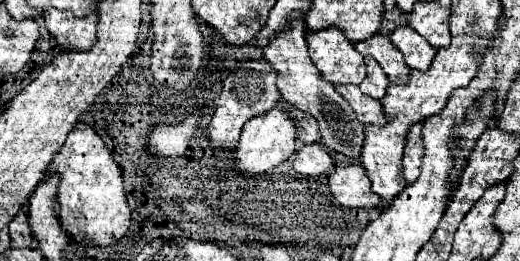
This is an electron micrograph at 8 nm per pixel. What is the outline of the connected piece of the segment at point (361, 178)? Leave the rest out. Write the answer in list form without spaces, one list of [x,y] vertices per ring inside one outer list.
[[[360,163],[342,167],[328,175],[330,193],[344,207],[364,207],[374,209],[380,203],[380,197],[372,191],[366,169]]]

